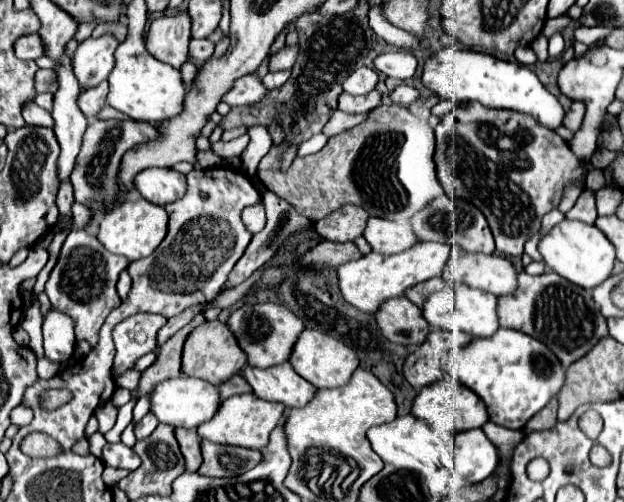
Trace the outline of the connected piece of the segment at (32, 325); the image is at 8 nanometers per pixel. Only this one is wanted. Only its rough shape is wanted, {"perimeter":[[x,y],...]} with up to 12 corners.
{"perimeter":[[40,301],[26,311],[20,325],[30,335],[30,349],[44,357]]}

